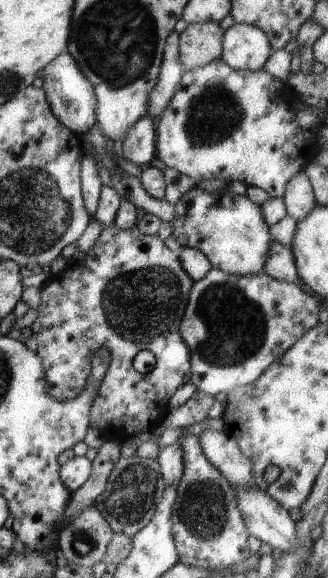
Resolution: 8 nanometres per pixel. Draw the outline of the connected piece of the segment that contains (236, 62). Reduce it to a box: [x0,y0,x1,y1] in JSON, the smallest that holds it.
[220,23,272,70]

